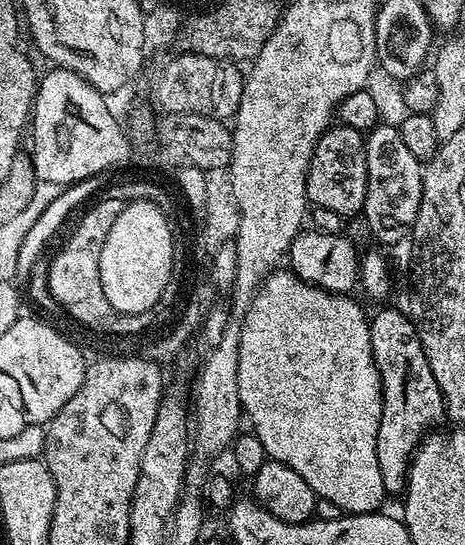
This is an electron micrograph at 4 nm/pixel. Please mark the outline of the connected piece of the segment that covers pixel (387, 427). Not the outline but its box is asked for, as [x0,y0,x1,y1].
[369,308,445,493]

